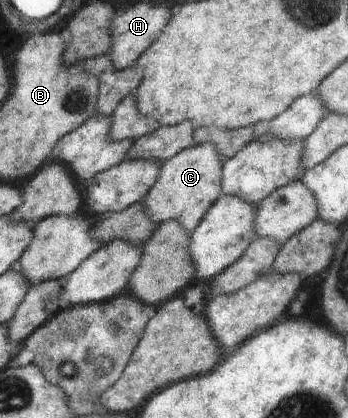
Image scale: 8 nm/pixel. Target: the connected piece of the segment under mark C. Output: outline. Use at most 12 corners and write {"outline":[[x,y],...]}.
{"outline":[[194,144],[160,164],[143,204],[189,232],[224,195],[220,152]]}

